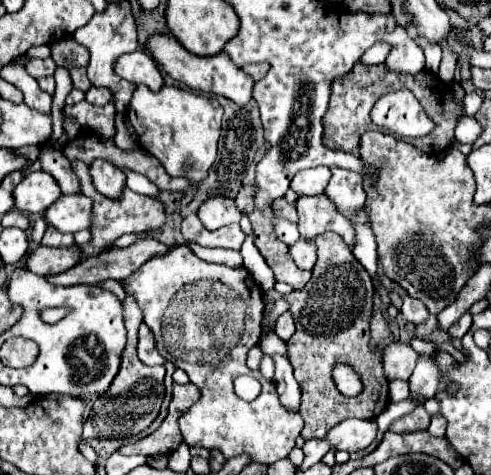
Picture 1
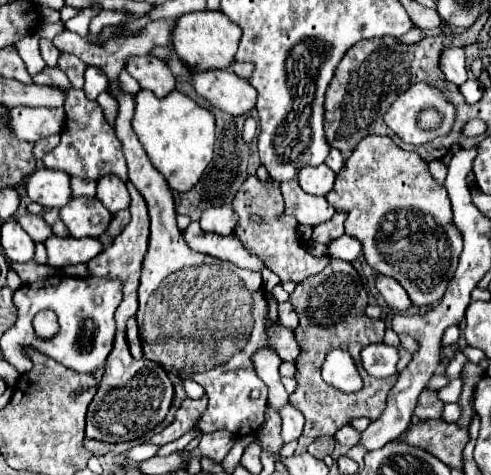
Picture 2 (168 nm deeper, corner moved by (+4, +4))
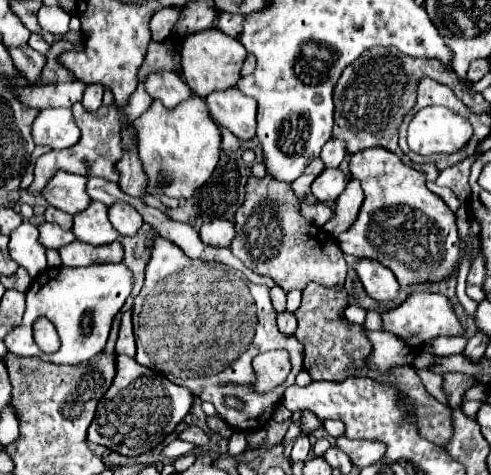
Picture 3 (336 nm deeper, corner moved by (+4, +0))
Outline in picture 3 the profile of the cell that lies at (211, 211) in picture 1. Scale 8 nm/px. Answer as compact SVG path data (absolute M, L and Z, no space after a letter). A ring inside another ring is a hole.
M226 218L210 220L210 222L202 224L202 228L200 228L202 242L206 242L210 246L230 246L234 234L236 234L234 224Z

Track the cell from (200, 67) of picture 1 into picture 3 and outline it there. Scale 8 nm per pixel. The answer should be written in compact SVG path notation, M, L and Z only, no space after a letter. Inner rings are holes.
M236 86L208 94L206 104L212 118L230 128L240 140L250 140L256 134L256 100L242 94Z

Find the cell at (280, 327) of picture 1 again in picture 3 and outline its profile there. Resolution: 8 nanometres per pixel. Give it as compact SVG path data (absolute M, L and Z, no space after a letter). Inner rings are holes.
M288 310L280 312L278 314L278 328L284 334L294 334L294 330L296 330L296 316L292 312L288 312Z

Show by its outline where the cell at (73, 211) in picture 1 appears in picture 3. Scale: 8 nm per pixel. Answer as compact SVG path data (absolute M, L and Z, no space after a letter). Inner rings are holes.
M90 202L86 210L76 212L72 232L76 240L94 246L110 244L120 236L108 220L108 206L102 202Z

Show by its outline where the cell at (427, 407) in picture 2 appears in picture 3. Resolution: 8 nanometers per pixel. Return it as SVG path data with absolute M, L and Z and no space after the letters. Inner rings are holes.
M452 372L452 374L444 374L444 384L442 384L442 390L448 398L448 406L450 410L456 410L458 408L458 402L462 404L462 394L466 388L472 386L472 380L464 374L458 374L458 372Z

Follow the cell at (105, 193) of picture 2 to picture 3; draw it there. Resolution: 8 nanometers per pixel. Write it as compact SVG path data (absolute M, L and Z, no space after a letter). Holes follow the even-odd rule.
M114 202L108 208L108 216L110 216L112 226L122 236L134 236L140 230L140 226L144 224L140 212L132 204L128 204L128 202Z

